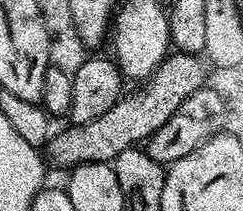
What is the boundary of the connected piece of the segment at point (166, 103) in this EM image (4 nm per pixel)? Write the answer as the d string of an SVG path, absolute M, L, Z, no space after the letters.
M176 51L174 54L168 54L154 74L142 81L141 86L136 87L139 88L136 92L128 91L120 96L113 110L105 110L105 114L101 114L101 118L93 122L71 124L64 132L56 131L49 141L52 162L60 164L64 170L70 170L76 164L85 162L105 164L113 162L117 154L121 154L121 150L129 150L150 141L151 136L161 126L165 126L174 112L182 106L185 98L204 87L202 63L204 64L204 61L198 55L190 52Z

